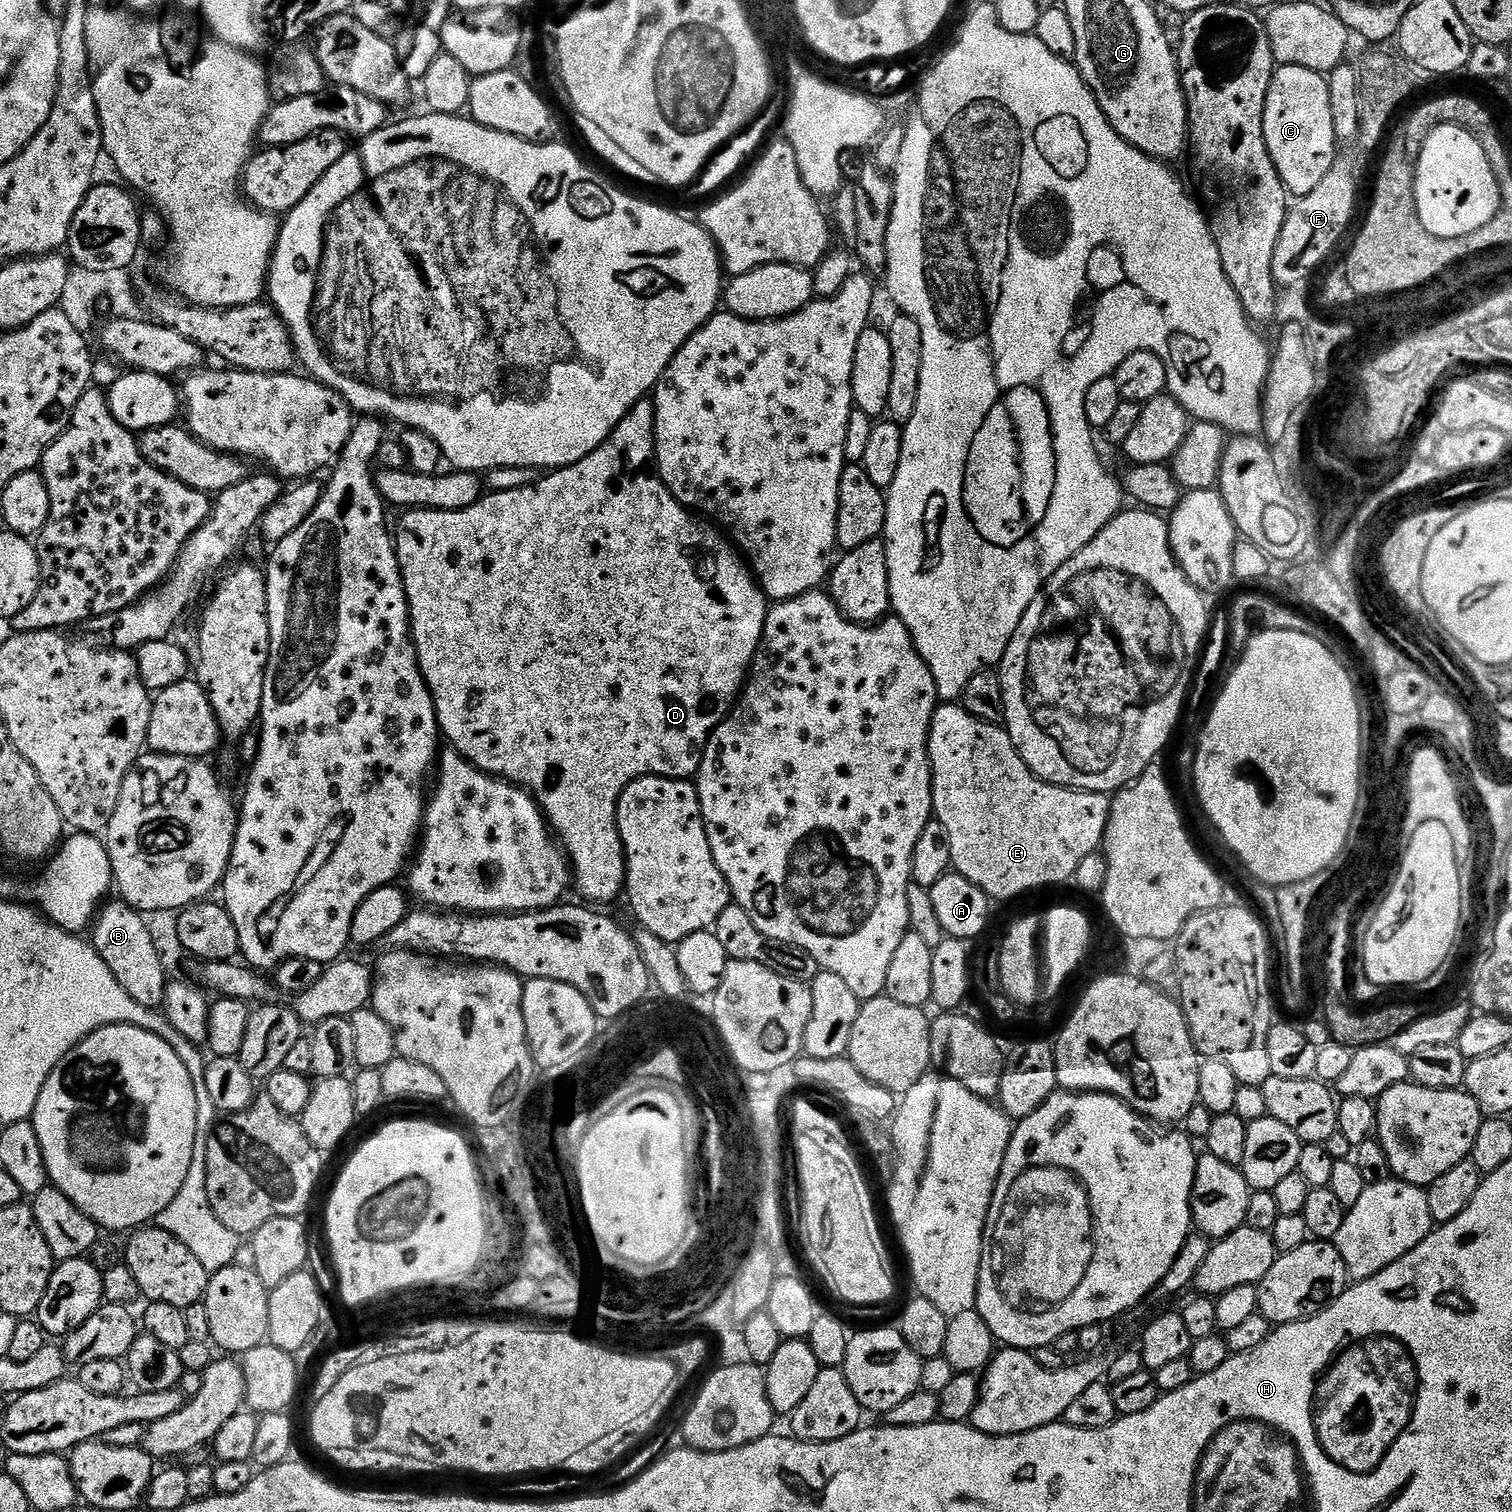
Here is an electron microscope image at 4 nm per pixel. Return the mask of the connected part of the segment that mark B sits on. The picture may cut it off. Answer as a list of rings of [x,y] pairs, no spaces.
[[[121,900],[105,903],[93,921],[90,942],[95,946],[96,953],[110,966],[111,972],[130,998],[147,1008],[159,1009],[163,1005],[168,970],[161,962],[141,913]]]

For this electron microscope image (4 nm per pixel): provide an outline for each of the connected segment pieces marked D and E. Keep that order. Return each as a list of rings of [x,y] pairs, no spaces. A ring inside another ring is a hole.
[[[645,398],[632,407],[618,422],[618,426],[586,458],[574,462],[565,468],[557,468],[541,475],[535,484],[522,486],[518,490],[506,490],[505,492],[489,491],[481,495],[480,501],[466,510],[454,510],[443,512],[433,508],[414,508],[403,513],[404,516],[397,524],[394,524],[394,543],[396,545],[396,557],[400,563],[400,573],[404,579],[404,589],[408,599],[408,623],[412,634],[412,645],[416,648],[416,657],[420,663],[420,672],[432,695],[432,701],[436,707],[436,721],[440,723],[440,731],[445,741],[449,740],[455,751],[462,753],[478,770],[487,772],[490,776],[498,776],[502,780],[508,780],[512,784],[523,788],[525,792],[532,795],[533,800],[540,806],[544,819],[548,821],[549,829],[554,833],[555,839],[561,848],[564,849],[570,865],[570,876],[574,881],[574,888],[577,888],[588,900],[597,900],[604,904],[612,900],[616,895],[623,893],[626,888],[626,877],[628,875],[628,863],[624,857],[624,847],[620,831],[616,825],[616,807],[620,801],[620,795],[634,782],[643,776],[661,776],[671,780],[687,780],[695,777],[700,771],[700,754],[708,744],[712,732],[724,721],[733,704],[736,703],[752,667],[752,660],[756,657],[756,651],[760,645],[760,639],[766,626],[770,601],[760,585],[756,583],[755,575],[750,571],[749,565],[742,559],[741,553],[711,523],[705,522],[699,515],[693,514],[684,505],[678,503],[670,494],[668,487],[661,482],[659,475],[653,467],[656,458],[656,439],[654,438],[654,422],[656,421],[656,405],[651,399]]]
[[[944,702],[937,707],[930,734],[928,735],[928,757],[932,767],[932,810],[935,819],[946,830],[946,838],[950,838],[950,858],[952,859],[952,868],[960,872],[974,886],[978,886],[993,901],[1012,900],[1015,896],[1020,896],[1023,892],[1032,892],[1035,888],[1048,888],[1051,884],[1064,884],[1073,879],[1082,866],[1082,858],[1090,858],[1097,855],[1098,849],[1104,842],[1104,831],[1108,825],[1108,815],[1112,809],[1112,801],[1103,792],[1077,792],[1074,788],[1059,788],[1057,784],[1047,784],[1045,780],[1039,780],[1022,762],[1014,742],[1010,738],[1007,727],[982,722],[961,708],[959,703]]]

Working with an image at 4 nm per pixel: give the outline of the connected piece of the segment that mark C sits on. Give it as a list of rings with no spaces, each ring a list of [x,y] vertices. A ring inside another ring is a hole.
[[[1279,65],[1266,94],[1264,133],[1268,153],[1285,188],[1296,198],[1310,194],[1338,159],[1327,79],[1319,72],[1306,70],[1306,66]]]

